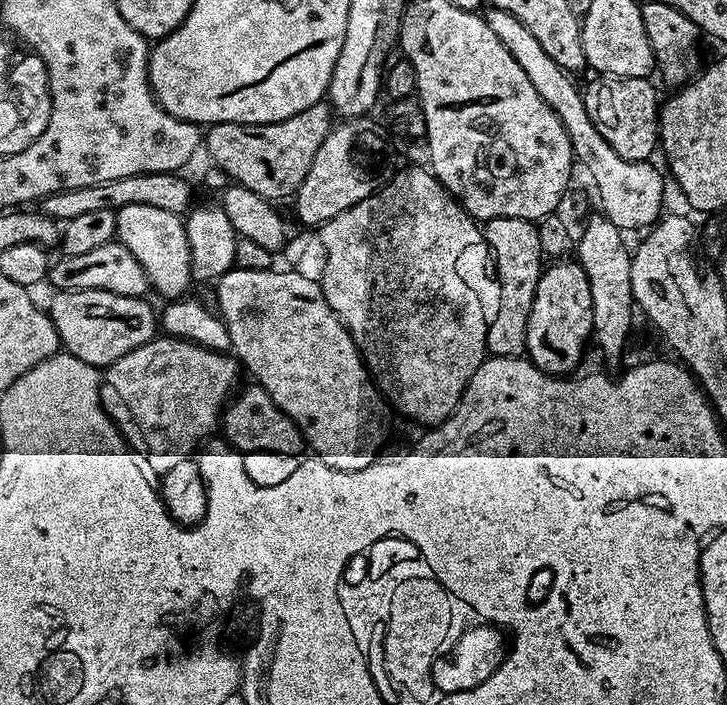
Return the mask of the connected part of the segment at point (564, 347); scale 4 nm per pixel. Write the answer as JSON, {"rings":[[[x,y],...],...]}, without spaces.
{"rings":[[[560,258],[545,267],[530,306],[530,318],[526,322],[527,359],[540,372],[557,378],[567,377],[580,364],[584,347],[590,344],[592,334],[592,303],[590,282],[584,267],[575,259]]]}

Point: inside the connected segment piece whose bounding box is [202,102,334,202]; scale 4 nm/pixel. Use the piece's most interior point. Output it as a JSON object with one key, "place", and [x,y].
{"place":[273,159]}

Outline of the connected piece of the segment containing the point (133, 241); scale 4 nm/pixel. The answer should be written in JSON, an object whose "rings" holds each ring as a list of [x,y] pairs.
{"rings":[[[122,206],[115,209],[115,239],[134,254],[142,266],[149,285],[164,298],[180,298],[185,295],[188,284],[193,283],[190,266],[190,242],[186,238],[184,220],[170,210],[158,210],[154,206]]]}

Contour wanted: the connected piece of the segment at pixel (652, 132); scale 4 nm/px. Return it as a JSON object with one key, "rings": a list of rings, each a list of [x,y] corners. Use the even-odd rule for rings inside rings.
{"rings":[[[608,76],[607,78],[596,78],[589,88],[583,89],[584,105],[586,114],[590,114],[590,122],[614,146],[614,150],[622,158],[627,160],[646,160],[651,161],[652,151],[657,151],[660,138],[660,110],[661,101],[656,101],[656,88],[652,85],[653,81],[648,78],[630,78],[629,76]]]}

